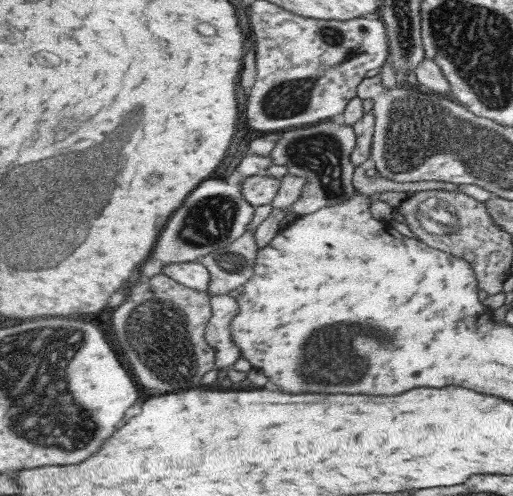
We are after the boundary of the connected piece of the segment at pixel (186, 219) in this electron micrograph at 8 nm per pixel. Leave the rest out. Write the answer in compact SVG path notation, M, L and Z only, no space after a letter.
M235 176L231 179L218 178L204 181L204 185L200 185L200 189L192 193L188 201L184 201L184 209L182 211L178 209L172 215L172 221L168 221L166 235L164 233L160 235L160 239L156 242L156 249L148 258L140 277L154 277L162 274L163 267L170 263L200 261L205 255L230 246L248 231L254 213L256 207L244 198L242 178Z

